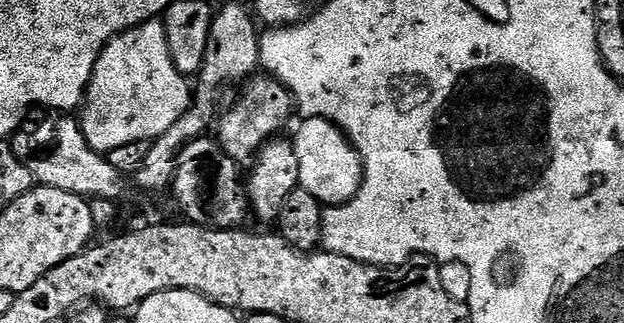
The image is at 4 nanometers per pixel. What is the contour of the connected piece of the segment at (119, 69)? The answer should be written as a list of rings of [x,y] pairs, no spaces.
[[[160,19],[148,20],[137,28],[128,28],[114,36],[99,54],[93,67],[93,76],[83,101],[83,111],[79,123],[87,142],[95,151],[107,154],[115,146],[127,146],[127,142],[148,140],[153,142],[165,131],[171,130],[179,118],[191,107],[190,81],[171,62],[171,50],[167,46],[165,25]]]

